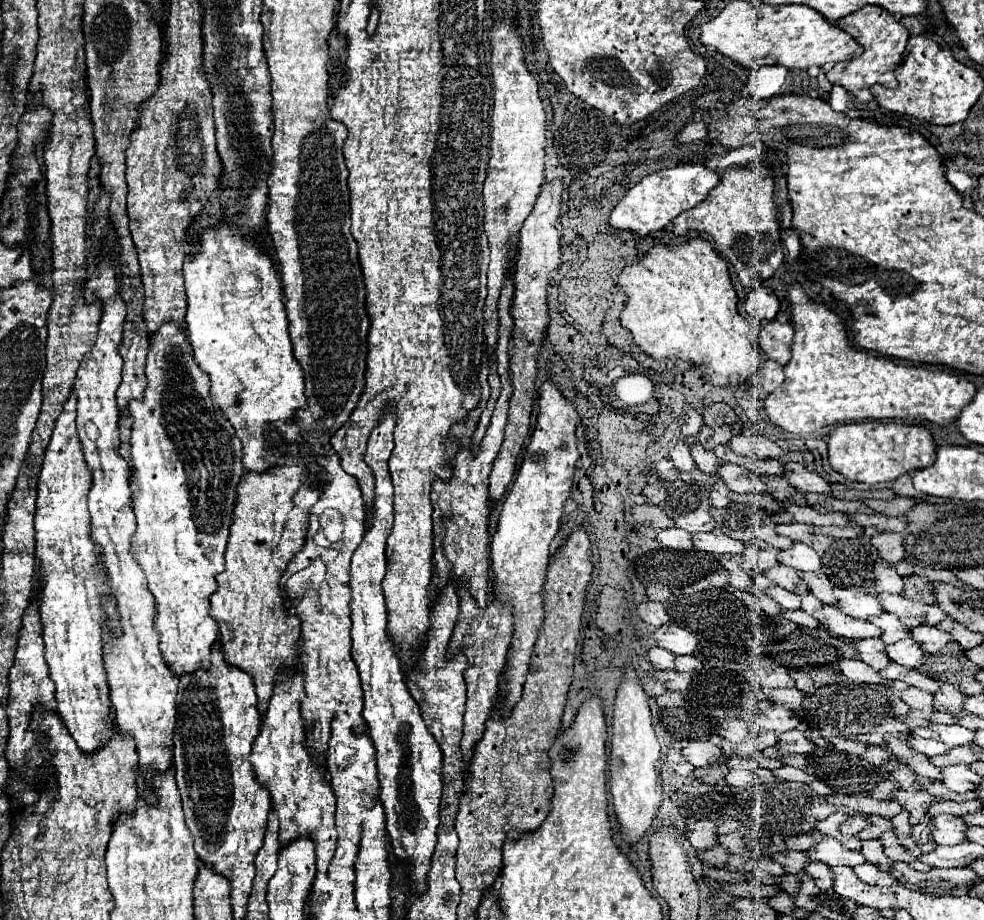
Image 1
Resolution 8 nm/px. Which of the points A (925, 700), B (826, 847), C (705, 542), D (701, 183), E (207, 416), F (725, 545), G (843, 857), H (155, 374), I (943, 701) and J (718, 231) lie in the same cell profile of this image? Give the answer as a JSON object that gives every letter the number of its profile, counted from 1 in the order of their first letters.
{"A":1,"B":2,"C":3,"D":4,"E":5,"F":3,"G":2,"H":5,"I":6,"J":7}

